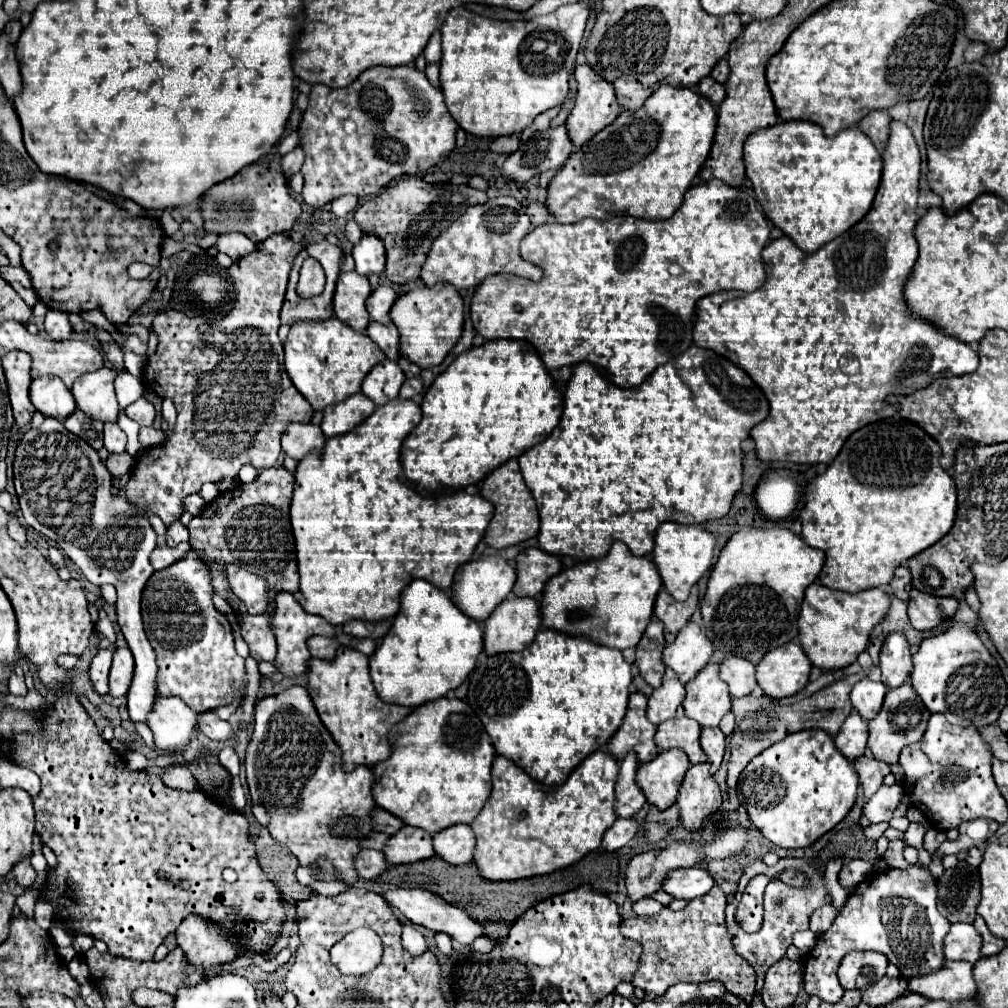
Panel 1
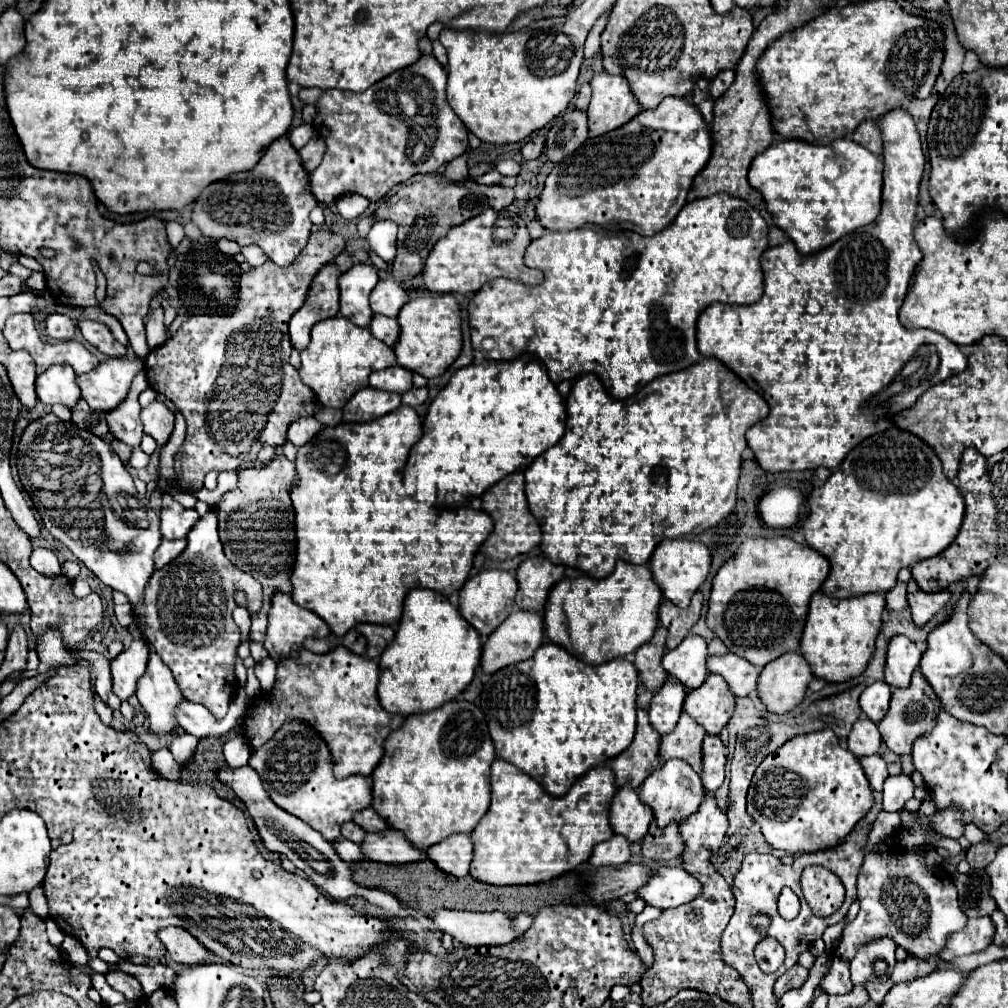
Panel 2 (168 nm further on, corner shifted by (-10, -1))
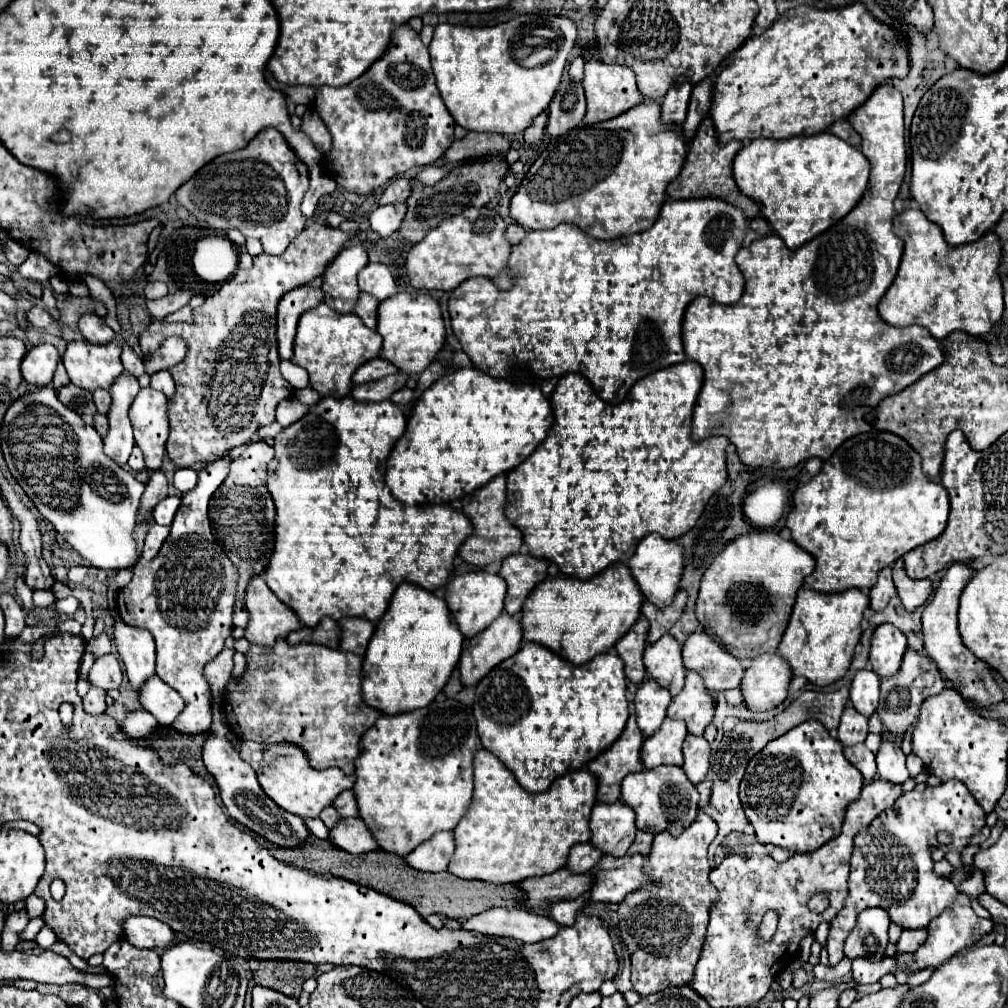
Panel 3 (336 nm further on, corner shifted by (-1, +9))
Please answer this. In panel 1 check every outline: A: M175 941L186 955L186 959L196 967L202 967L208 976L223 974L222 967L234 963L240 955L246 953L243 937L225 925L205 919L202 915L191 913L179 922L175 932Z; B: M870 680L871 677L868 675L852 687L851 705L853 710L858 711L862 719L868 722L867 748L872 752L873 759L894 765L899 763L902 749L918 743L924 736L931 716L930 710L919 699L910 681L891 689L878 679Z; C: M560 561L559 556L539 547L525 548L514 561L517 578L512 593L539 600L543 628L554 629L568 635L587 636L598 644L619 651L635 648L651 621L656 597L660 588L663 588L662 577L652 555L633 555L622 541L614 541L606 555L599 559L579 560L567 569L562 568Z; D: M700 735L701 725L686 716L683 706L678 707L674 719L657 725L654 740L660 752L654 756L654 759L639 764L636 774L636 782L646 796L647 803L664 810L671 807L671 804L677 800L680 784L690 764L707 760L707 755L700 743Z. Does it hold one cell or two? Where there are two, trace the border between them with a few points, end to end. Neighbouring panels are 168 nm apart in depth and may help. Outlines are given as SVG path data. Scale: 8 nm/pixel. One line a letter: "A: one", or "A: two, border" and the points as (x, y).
A: one
B: two, border (889, 688), (884, 695), (879, 711), (869, 722)
C: two, border (563, 569), (560, 569), (545, 583), (539, 598)
D: two, border (660, 751), (666, 748), (681, 748), (691, 763)

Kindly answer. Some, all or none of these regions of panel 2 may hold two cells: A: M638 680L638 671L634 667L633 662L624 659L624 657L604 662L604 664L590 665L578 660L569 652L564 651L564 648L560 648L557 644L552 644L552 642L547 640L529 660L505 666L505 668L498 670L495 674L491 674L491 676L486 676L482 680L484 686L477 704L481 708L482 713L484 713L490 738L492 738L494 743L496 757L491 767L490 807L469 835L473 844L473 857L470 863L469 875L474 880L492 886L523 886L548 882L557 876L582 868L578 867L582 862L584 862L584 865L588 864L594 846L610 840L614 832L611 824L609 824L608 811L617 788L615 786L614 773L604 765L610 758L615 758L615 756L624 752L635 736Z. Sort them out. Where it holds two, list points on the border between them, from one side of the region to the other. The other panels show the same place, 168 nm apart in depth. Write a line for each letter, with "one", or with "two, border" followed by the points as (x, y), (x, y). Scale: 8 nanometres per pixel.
A: two, border (496, 756), (513, 763), (547, 793), (555, 796), (562, 795), (589, 769), (603, 766)

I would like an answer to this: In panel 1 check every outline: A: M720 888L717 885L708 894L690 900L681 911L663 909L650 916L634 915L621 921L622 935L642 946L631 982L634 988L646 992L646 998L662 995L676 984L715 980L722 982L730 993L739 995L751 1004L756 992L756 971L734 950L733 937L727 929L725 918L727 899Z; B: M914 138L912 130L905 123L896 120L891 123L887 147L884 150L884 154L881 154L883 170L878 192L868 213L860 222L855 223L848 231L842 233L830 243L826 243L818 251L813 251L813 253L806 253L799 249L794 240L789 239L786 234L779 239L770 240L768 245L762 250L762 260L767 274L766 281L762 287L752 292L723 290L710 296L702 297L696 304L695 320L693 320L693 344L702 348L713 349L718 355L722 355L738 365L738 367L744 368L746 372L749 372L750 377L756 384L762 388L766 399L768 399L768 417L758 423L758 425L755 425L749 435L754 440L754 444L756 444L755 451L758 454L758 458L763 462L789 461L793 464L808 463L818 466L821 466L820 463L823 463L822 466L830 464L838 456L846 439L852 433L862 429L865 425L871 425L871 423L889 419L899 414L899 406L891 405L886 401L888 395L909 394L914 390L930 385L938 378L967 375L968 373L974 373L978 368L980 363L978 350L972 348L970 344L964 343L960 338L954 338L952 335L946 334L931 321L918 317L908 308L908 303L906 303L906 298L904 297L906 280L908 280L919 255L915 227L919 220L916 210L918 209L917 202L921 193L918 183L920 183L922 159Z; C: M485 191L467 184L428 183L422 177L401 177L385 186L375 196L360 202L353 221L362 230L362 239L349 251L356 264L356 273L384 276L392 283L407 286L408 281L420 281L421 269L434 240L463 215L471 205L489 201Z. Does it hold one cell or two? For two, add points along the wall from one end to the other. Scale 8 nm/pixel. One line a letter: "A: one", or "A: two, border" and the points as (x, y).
A: one
B: one
C: two, border (362, 234), (364, 232), (373, 234), (381, 242), (386, 257), (384, 275)

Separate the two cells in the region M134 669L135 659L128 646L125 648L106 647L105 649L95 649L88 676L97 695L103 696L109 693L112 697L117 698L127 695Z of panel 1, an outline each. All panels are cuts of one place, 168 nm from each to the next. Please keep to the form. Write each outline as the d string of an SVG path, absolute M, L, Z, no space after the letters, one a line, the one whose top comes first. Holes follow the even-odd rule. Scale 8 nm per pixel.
M127 647L115 648L112 668L109 672L109 694L112 697L126 696L133 679L135 659Z
M115 647L95 649L88 676L94 686L94 692L103 696L109 693L109 672L112 668Z

